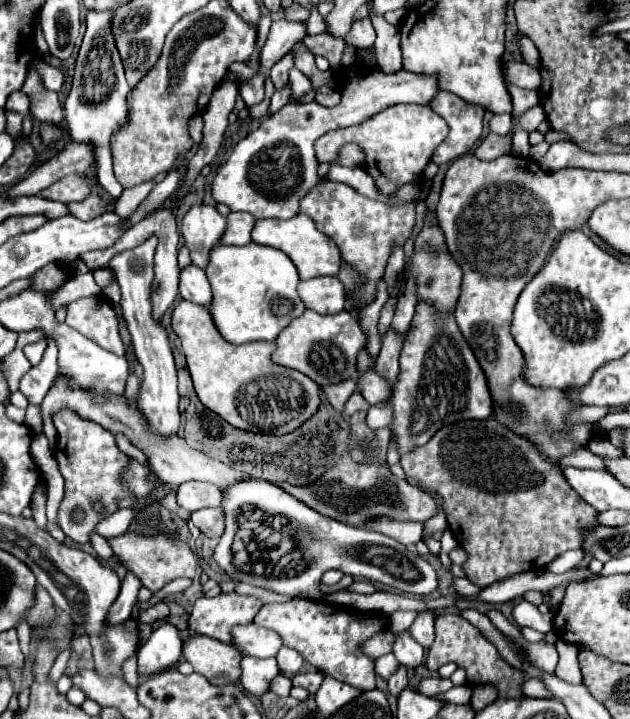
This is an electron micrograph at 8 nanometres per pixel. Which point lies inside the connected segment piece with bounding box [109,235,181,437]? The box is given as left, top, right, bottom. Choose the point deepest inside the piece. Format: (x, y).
(158, 399)

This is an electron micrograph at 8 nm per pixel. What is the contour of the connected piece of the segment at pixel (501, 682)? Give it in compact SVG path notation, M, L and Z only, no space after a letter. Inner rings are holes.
M435 617L435 641L429 649L427 655L427 669L439 669L445 663L455 663L457 667L465 669L467 673L467 685L495 685L499 697L511 697L511 699L521 699L523 691L521 685L527 679L523 669L511 667L503 657L499 657L497 649L493 643L489 643L477 627L467 623L463 617Z

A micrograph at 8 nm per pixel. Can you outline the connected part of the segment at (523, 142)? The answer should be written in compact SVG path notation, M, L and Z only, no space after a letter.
M515 131L515 137L513 137L513 155L527 155L529 147L531 145L527 141L527 133Z

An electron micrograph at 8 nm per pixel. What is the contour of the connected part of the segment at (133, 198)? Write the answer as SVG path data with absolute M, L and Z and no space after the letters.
M168 172L160 173L155 179L144 182L130 189L124 189L115 205L115 212L123 218L129 217L149 195L154 186L161 182Z

